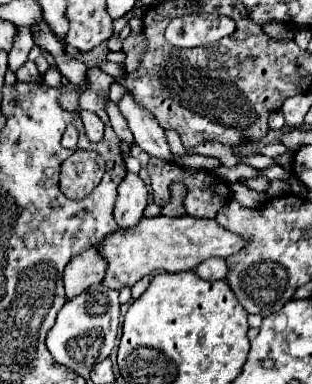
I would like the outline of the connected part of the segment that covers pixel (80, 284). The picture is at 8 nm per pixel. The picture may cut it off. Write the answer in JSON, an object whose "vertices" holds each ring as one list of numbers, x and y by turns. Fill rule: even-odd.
{"vertices":[[95,247,83,251,81,255,73,257,63,271,63,285,65,297,73,299,87,291,91,285,101,283,105,277,105,261,97,253]]}

